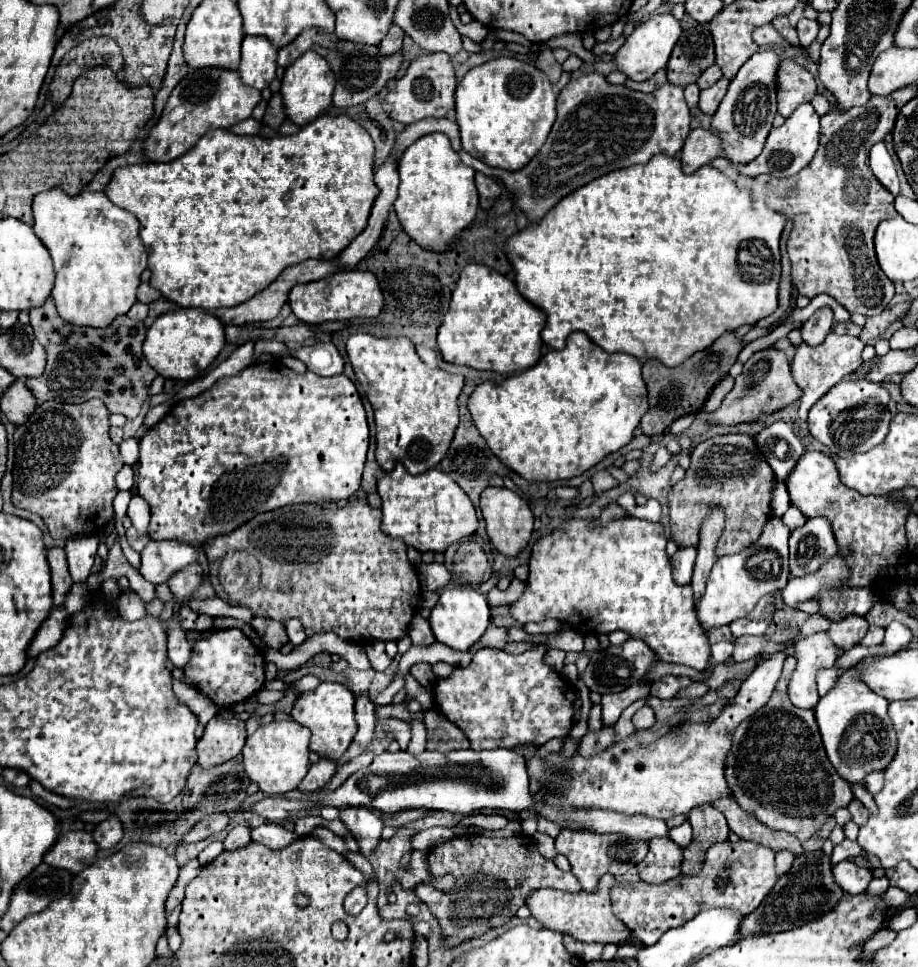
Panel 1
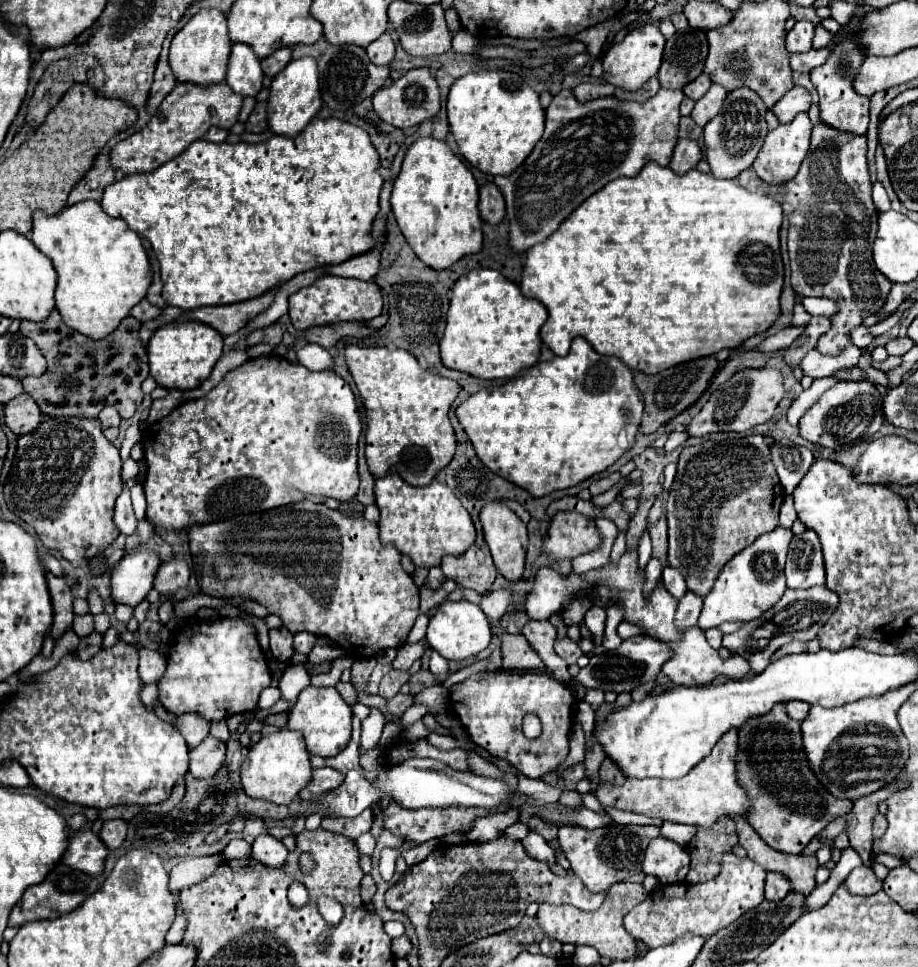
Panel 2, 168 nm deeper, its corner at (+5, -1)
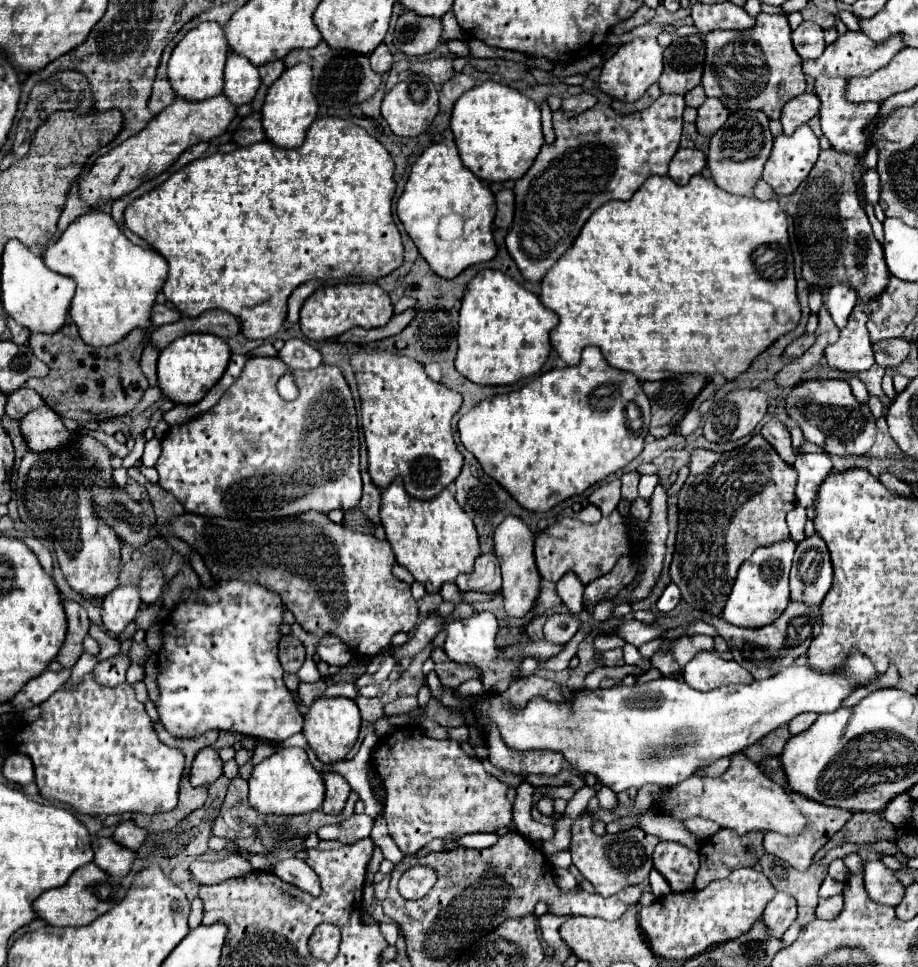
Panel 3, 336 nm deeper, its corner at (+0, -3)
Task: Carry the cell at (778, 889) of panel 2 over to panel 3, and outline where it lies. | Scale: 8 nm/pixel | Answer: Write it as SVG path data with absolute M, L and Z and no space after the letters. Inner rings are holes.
M777 892L763 912L763 924L769 930L769 938L783 936L795 918L797 918L795 900L785 892Z

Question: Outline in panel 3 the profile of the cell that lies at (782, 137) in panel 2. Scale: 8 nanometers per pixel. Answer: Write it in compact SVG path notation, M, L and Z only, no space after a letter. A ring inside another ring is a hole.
M807 124L799 126L793 136L777 136L769 160L765 162L763 180L775 194L793 194L809 176L819 156L819 140Z

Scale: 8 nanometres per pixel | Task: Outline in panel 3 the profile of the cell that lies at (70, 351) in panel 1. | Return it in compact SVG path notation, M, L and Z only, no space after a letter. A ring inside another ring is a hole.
M73 322L65 324L55 334L33 332L29 338L29 348L49 366L49 374L45 378L29 378L27 386L41 394L57 414L63 418L73 418L79 424L87 420L101 422L107 418L125 416L139 404L143 392L149 388L147 378L131 358L141 340L141 330L133 330L127 338L113 346L93 348L79 338Z

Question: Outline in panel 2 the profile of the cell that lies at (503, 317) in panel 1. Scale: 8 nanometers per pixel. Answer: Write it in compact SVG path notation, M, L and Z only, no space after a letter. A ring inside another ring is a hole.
M482 268L460 276L452 288L446 330L440 340L442 364L478 378L512 378L534 366L540 356L540 328L548 310L526 298L520 288L500 272Z

